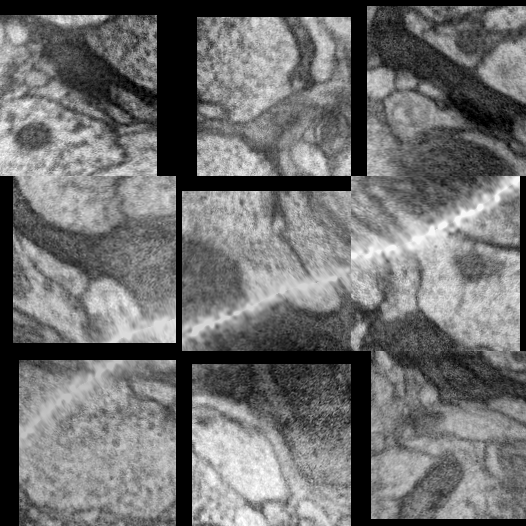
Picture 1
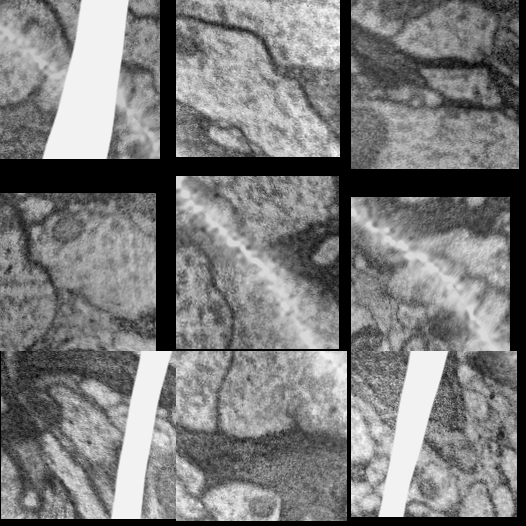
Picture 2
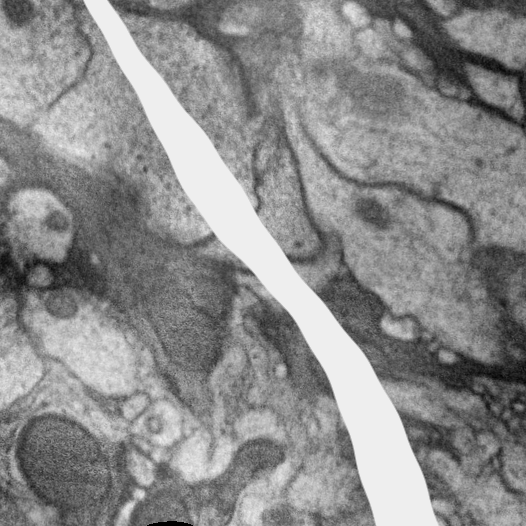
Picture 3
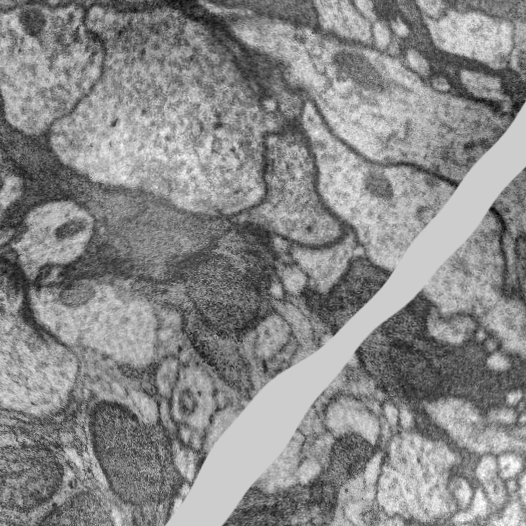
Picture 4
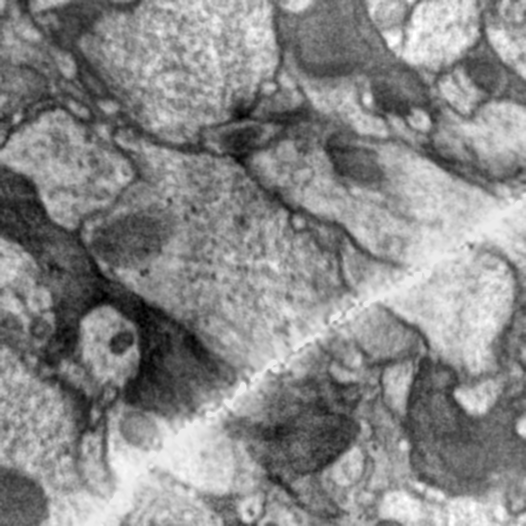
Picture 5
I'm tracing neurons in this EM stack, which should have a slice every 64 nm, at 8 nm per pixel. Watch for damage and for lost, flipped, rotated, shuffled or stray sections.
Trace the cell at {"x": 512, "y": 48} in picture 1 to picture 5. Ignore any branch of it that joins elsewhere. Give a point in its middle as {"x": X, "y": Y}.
{"x": 514, "y": 134}

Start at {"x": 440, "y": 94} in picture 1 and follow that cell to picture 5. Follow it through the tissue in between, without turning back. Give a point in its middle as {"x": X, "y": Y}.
{"x": 418, "y": 118}

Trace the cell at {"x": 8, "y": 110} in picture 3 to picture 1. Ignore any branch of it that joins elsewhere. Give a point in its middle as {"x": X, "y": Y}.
{"x": 38, "y": 156}

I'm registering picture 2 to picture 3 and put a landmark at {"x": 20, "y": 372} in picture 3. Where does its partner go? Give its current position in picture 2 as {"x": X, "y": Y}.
{"x": 31, "y": 315}

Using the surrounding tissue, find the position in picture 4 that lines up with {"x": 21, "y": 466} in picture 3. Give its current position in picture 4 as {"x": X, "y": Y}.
{"x": 100, "y": 466}

